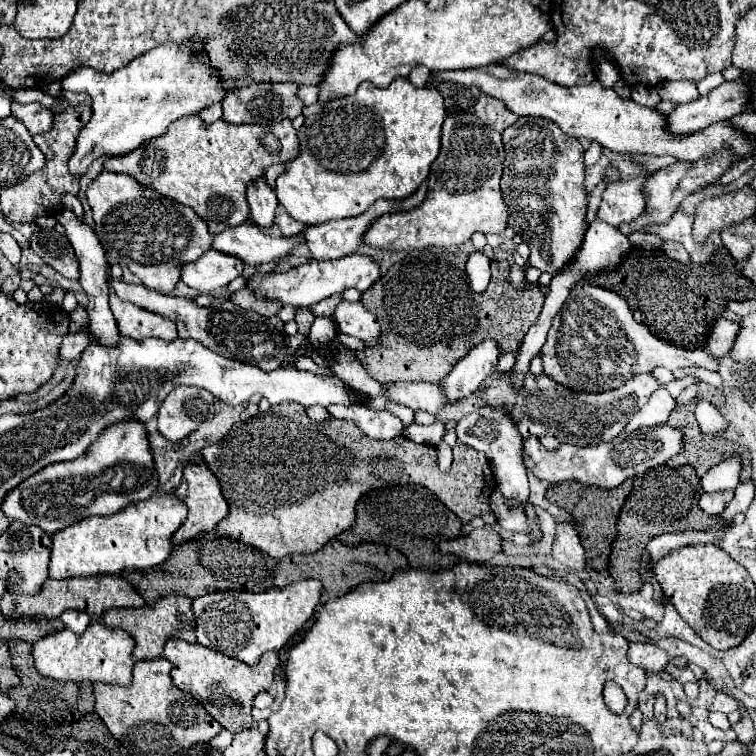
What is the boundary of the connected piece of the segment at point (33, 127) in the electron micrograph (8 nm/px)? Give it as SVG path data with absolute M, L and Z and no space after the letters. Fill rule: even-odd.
M12 103L12 115L16 119L20 119L26 129L36 135L36 133L46 133L52 129L52 123L54 123L54 111L52 109L46 109L42 107L40 103Z

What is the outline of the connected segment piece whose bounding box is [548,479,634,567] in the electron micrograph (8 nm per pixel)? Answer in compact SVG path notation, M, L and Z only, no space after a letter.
M626 479L616 489L600 489L600 487L592 487L592 485L584 485L584 483L576 483L576 481L564 481L560 485L554 485L548 491L548 499L554 505L568 511L576 519L576 529L578 529L580 541L584 545L586 561L590 567L594 567L594 563L608 563L610 549L612 549L612 543L616 541L616 533L618 533L616 531L618 515L620 515L620 509L624 505L628 493L632 491L632 481L634 479Z

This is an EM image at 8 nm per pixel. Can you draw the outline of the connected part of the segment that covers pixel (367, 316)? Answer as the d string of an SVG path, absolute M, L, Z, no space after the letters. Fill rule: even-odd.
M342 301L336 307L334 317L336 317L342 333L362 339L364 345L368 345L368 347L380 345L380 335L382 335L380 323L370 311L366 311L366 307L360 301L358 303Z

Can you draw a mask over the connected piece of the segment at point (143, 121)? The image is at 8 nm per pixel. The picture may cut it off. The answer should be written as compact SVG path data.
M164 43L156 49L132 59L112 75L100 75L88 67L72 71L64 81L62 89L84 91L92 97L92 119L80 131L76 151L70 159L70 171L84 175L88 165L100 155L124 155L134 151L144 141L166 133L168 125L184 115L196 115L212 103L224 99L224 89L216 73L208 63L206 55L192 55L186 47Z

